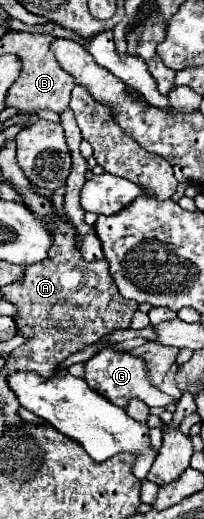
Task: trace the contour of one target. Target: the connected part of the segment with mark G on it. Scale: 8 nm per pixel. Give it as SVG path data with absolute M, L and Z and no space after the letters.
M106 347L84 363L84 373L86 373L84 381L96 393L104 395L110 403L114 403L122 409L126 409L132 399L140 399L148 407L166 407L168 403L174 401L170 395L162 393L156 385L152 385L152 381L148 381L148 369L146 369L144 361L140 361L140 357L132 357L132 353L128 353L128 351L118 351L114 347Z

